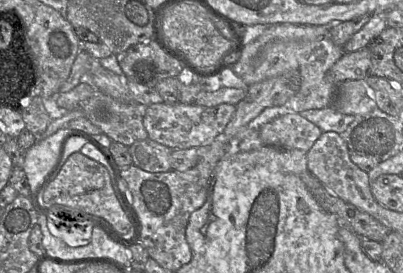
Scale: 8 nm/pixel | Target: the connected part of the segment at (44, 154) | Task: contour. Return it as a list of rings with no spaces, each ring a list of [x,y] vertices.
[[[63,128],[48,137],[38,137],[37,142],[24,153],[23,170],[31,189],[31,198],[51,175],[60,144],[69,130]]]

